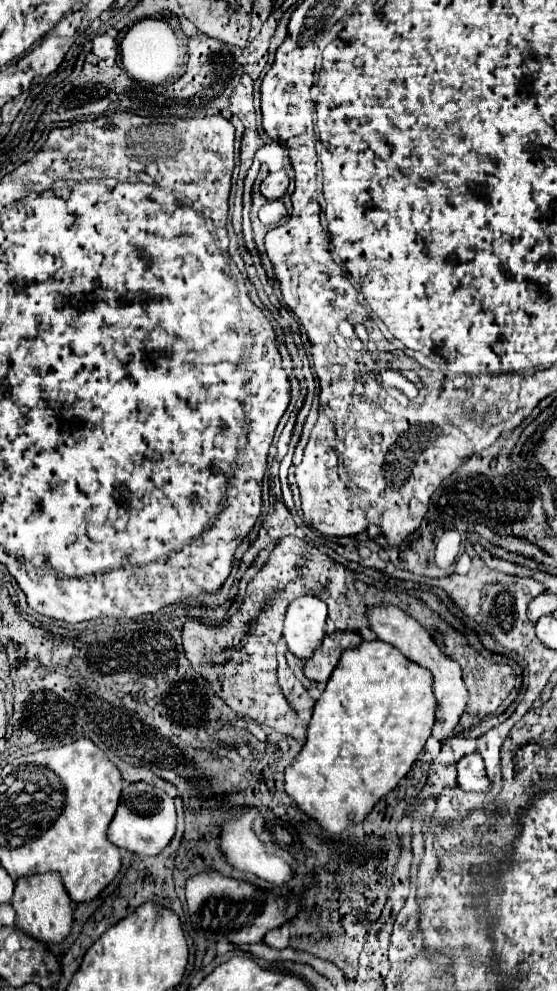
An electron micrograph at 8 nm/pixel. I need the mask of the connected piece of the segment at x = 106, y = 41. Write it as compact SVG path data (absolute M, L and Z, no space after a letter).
M98 35L98 37L94 37L92 43L94 43L92 53L100 59L110 59L110 57L118 55L118 41L108 37L108 35Z

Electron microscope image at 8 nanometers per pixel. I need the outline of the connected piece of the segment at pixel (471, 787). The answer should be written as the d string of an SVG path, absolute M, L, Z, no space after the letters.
M472 753L462 757L458 763L458 785L464 791L476 791L476 793L488 793L490 791L490 779L484 769L484 761L480 753Z

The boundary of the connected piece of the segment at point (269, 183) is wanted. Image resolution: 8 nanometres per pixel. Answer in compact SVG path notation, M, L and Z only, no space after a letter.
M286 171L270 173L270 175L262 181L260 191L262 191L262 195L264 195L268 201L272 201L272 199L280 199L280 197L286 193L288 183L290 183L290 181L288 181Z

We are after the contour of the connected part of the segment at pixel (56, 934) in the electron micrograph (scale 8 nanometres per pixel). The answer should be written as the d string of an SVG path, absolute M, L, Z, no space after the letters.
M60 873L20 877L20 881L16 881L12 905L16 911L16 925L30 937L42 943L62 943L70 935L74 919L72 919L70 897L62 887Z

